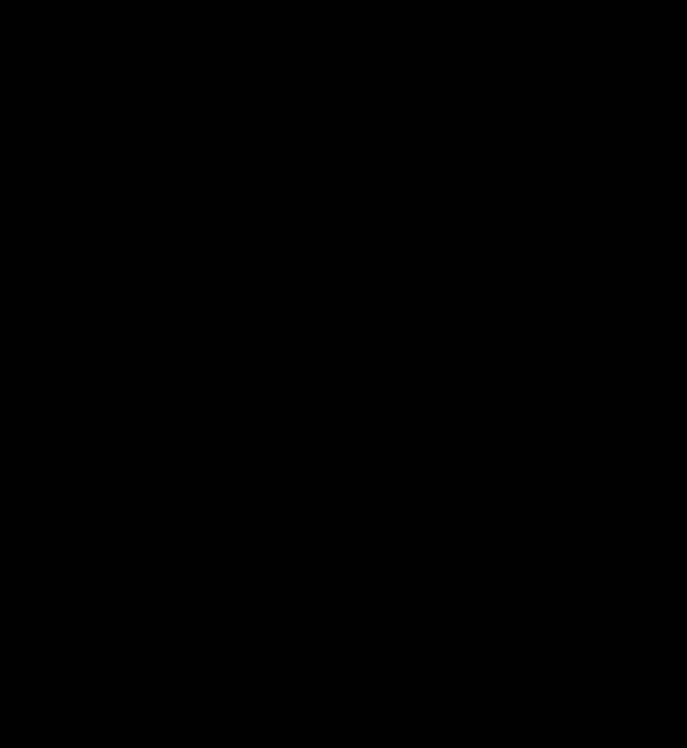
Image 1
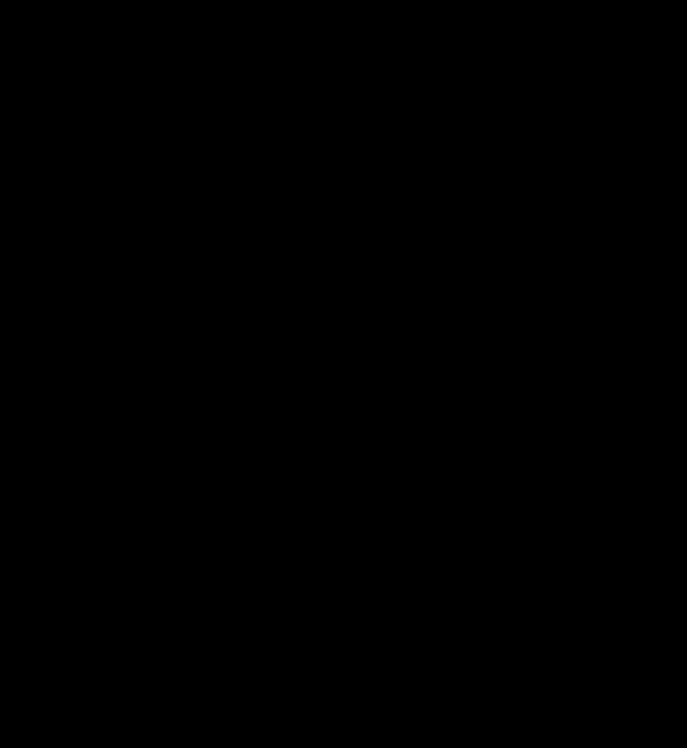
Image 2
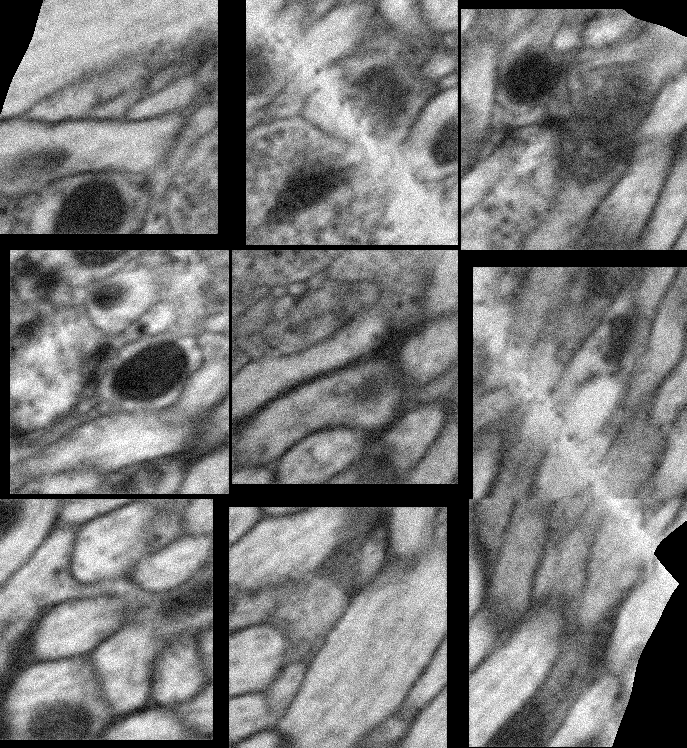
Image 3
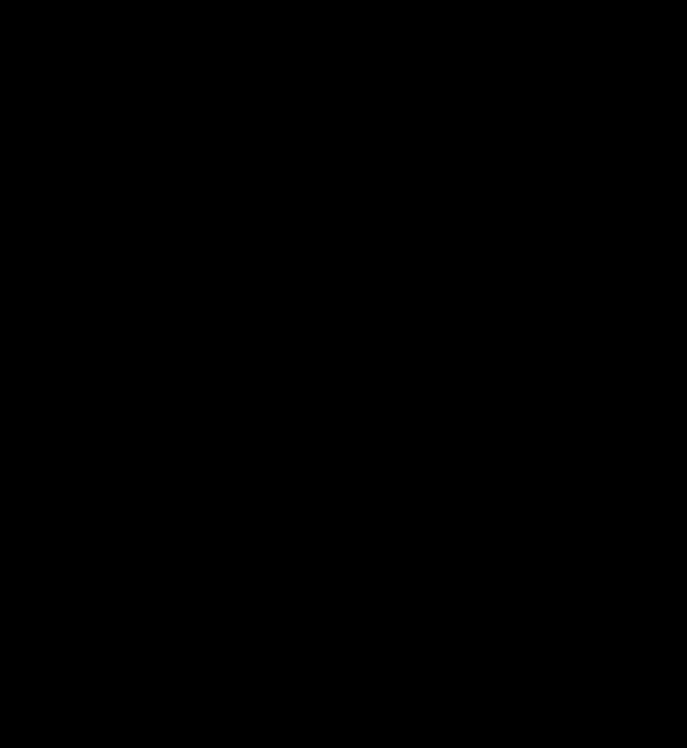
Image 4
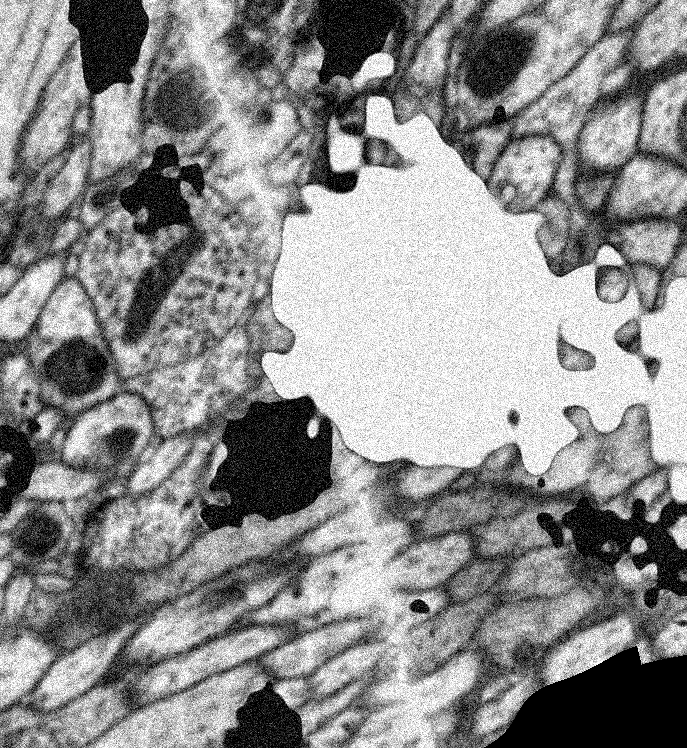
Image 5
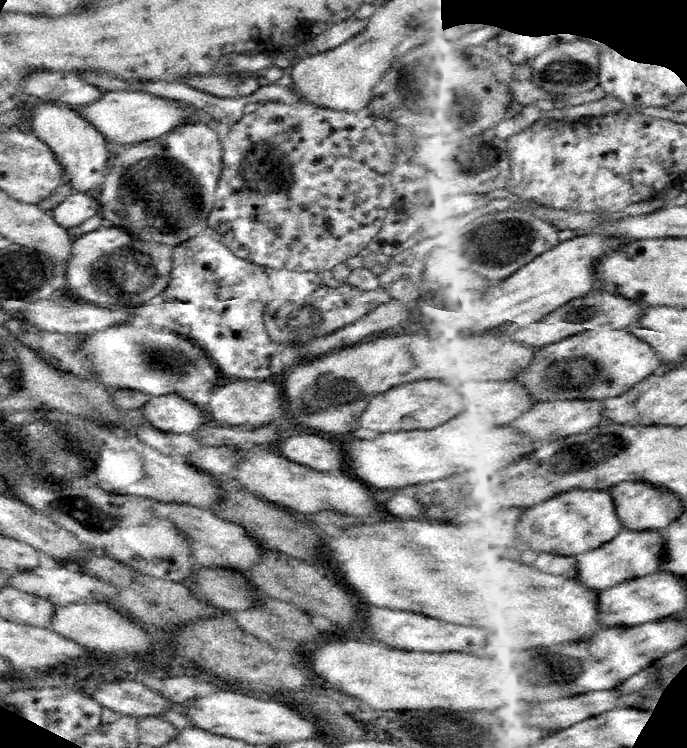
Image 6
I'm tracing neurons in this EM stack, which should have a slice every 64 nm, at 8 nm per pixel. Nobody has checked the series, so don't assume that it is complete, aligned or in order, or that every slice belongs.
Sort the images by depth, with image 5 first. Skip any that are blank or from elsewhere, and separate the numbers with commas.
5, 3, 6

